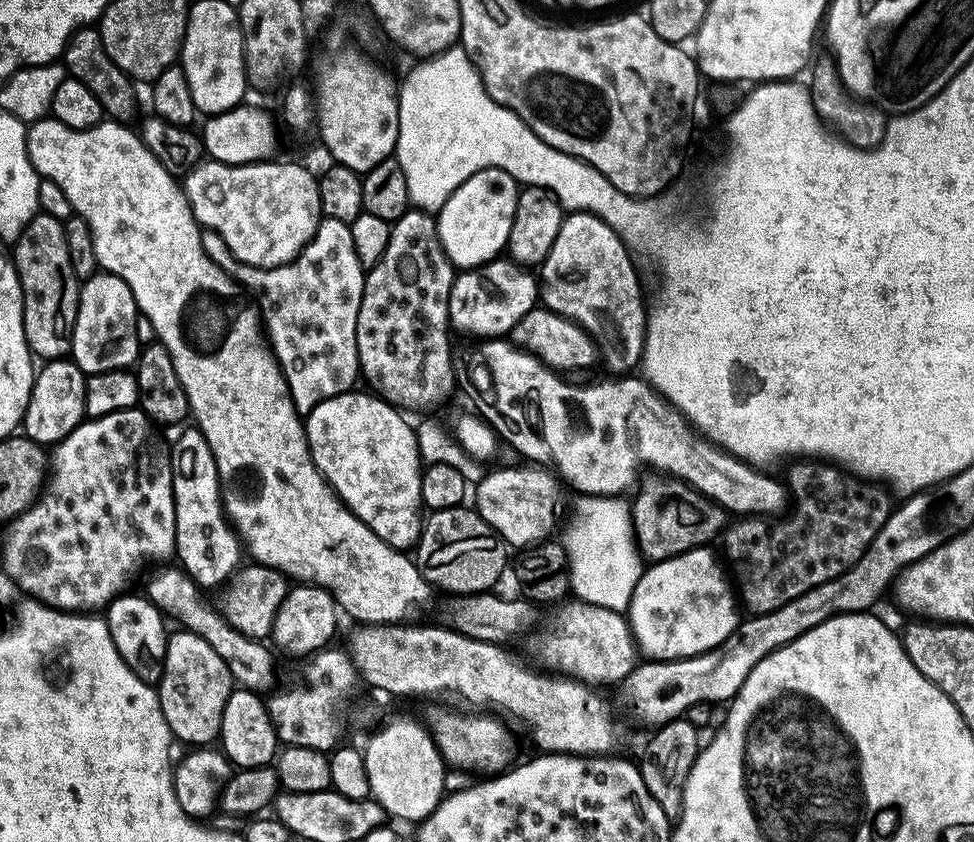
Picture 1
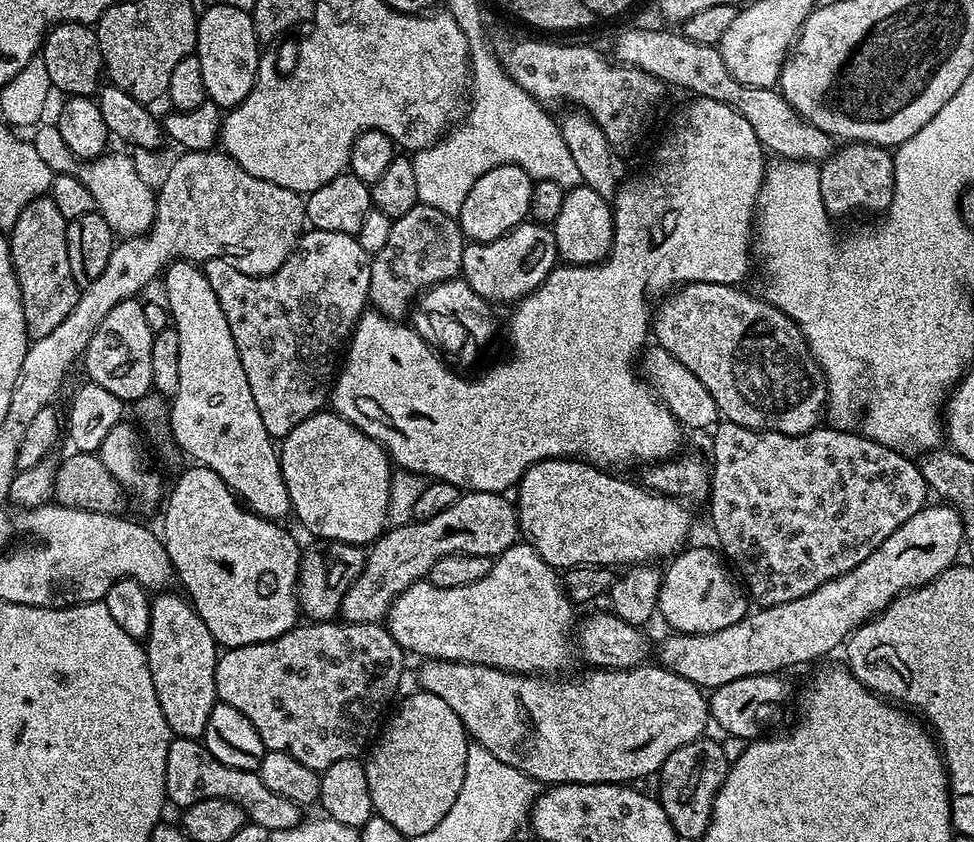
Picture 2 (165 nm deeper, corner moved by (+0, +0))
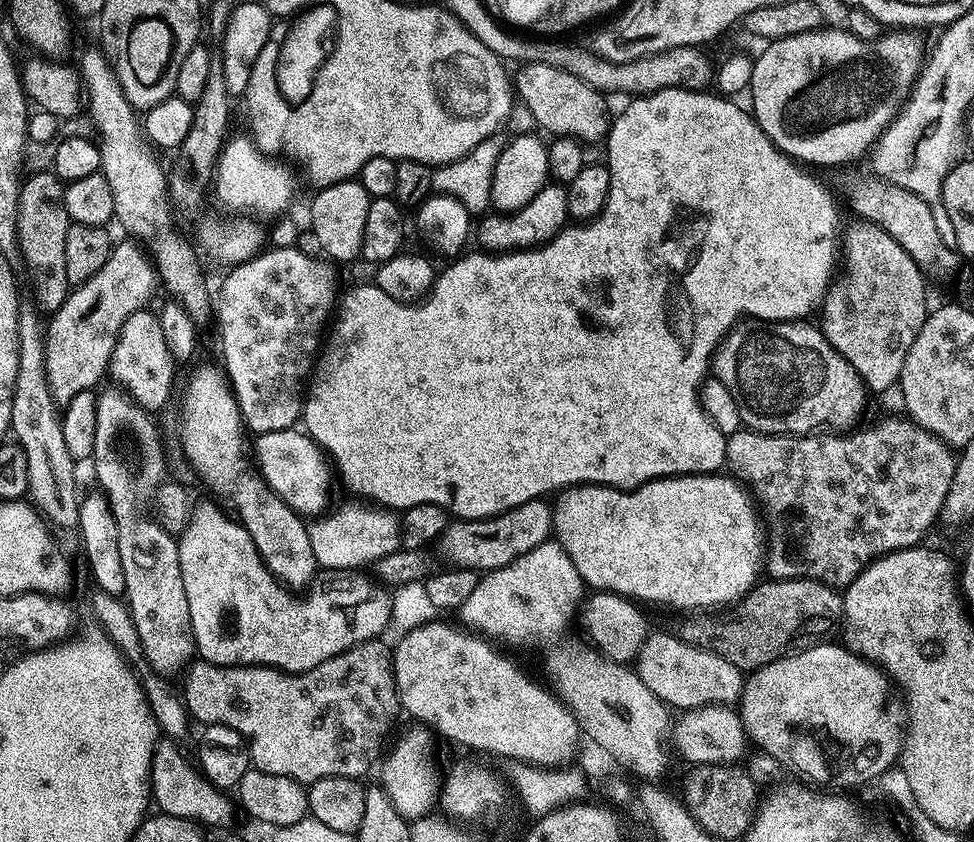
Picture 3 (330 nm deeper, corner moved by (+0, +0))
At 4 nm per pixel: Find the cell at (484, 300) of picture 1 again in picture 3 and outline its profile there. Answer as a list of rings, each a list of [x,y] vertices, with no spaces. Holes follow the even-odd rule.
[[[549,182],[542,190],[538,190],[538,194],[532,201],[519,208],[517,212],[488,215],[481,215],[474,228],[474,240],[481,244],[477,245],[485,253],[503,254],[538,248],[553,240],[569,223],[568,190],[563,184]]]

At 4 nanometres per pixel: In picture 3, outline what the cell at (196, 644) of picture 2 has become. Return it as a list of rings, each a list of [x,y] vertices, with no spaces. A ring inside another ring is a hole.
[[[115,390],[116,392],[100,392],[96,401],[96,409],[98,410],[98,430],[95,431],[94,436],[94,450],[92,451],[92,458],[90,461],[91,467],[96,467],[96,480],[100,483],[99,491],[108,498],[108,505],[112,511],[112,517],[116,519],[118,526],[118,551],[122,557],[122,570],[126,574],[126,590],[124,596],[130,614],[134,618],[134,627],[138,629],[138,642],[142,642],[142,650],[144,651],[143,663],[149,664],[151,671],[161,678],[171,678],[170,676],[179,677],[193,663],[194,657],[197,655],[196,639],[194,638],[194,630],[190,622],[190,602],[186,602],[186,586],[182,586],[182,566],[178,562],[178,540],[171,532],[167,532],[165,528],[160,527],[155,519],[146,517],[140,513],[140,499],[144,495],[151,493],[165,479],[164,476],[164,444],[160,441],[160,432],[156,429],[153,413],[140,408],[131,400],[131,397],[122,390]]]

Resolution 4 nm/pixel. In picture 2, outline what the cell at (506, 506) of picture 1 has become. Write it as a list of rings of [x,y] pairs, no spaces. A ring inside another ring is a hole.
[[[561,458],[543,460],[530,466],[520,480],[514,492],[520,536],[531,548],[538,550],[538,554],[542,554],[551,568],[569,570],[580,565],[631,566],[660,562],[656,560],[677,555],[689,543],[692,516],[679,499],[663,496],[661,492],[653,492],[639,483],[631,484],[608,472],[611,471],[582,460]]]

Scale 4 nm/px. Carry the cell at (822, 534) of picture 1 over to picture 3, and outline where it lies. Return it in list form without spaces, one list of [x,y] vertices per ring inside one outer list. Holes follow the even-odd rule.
[[[892,416],[889,418],[889,420],[878,421],[877,424],[873,426],[873,428],[861,427],[859,430],[852,430],[849,431],[847,434],[805,434],[802,436],[775,436],[774,434],[770,434],[769,432],[754,432],[751,430],[741,430],[739,432],[735,432],[733,436],[728,437],[728,441],[726,442],[726,458],[724,459],[727,471],[731,473],[731,475],[735,477],[735,479],[738,480],[740,484],[742,484],[744,488],[747,489],[747,491],[750,493],[751,499],[755,501],[755,503],[758,505],[758,512],[759,515],[762,517],[763,527],[768,527],[768,538],[766,534],[766,566],[768,562],[767,575],[771,577],[771,579],[817,580],[818,582],[822,582],[823,584],[829,584],[830,587],[837,590],[843,590],[847,588],[848,585],[852,584],[854,582],[854,578],[858,578],[858,574],[862,574],[862,570],[868,567],[869,564],[873,564],[873,562],[877,560],[879,556],[885,556],[886,554],[890,554],[891,552],[897,552],[898,550],[902,550],[903,548],[915,548],[921,543],[921,541],[923,541],[920,539],[922,539],[923,536],[927,534],[928,527],[931,526],[932,522],[934,524],[937,521],[941,506],[944,505],[944,502],[946,500],[946,494],[950,490],[950,482],[954,478],[954,470],[956,469],[957,457],[954,455],[953,449],[949,447],[949,445],[943,444],[943,442],[938,439],[937,436],[932,436],[929,434],[929,432],[927,432],[925,428],[920,428],[917,426],[917,424],[913,424],[911,419],[903,419],[904,420],[899,420],[898,417]]]

